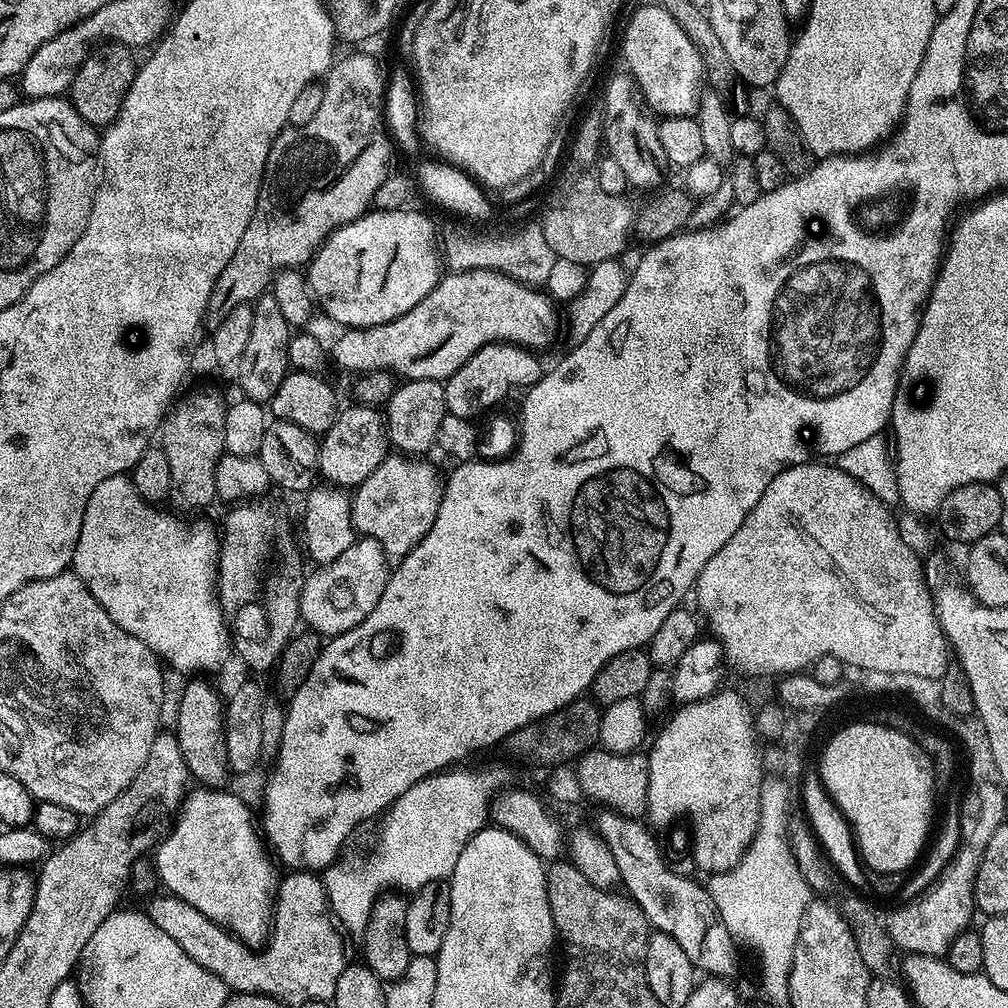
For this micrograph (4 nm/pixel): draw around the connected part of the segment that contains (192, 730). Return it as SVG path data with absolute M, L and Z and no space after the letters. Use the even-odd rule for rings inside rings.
M192 678L180 692L180 705L176 708L176 729L174 735L182 758L188 767L188 775L197 785L219 789L220 784L230 776L226 758L226 734L224 733L224 705L216 688L202 678Z

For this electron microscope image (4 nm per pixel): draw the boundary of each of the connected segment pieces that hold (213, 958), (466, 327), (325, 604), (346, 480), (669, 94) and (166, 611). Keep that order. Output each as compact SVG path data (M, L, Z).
M292 870L287 875L279 881L276 890L274 931L266 947L260 950L265 952L241 944L231 932L194 910L190 902L182 902L182 898L171 894L153 895L146 915L158 930L166 930L198 966L222 978L233 993L257 992L272 996L285 1006L298 1006L311 1000L331 1001L338 986L338 974L342 974L346 963L341 929L330 911L323 879L307 870Z
M474 268L472 271L449 271L449 276L439 281L436 287L432 289L430 294L426 294L426 298L422 298L422 302L418 302L406 314L402 314L396 320L391 320L385 324L379 324L373 328L354 328L344 330L340 337L336 340L336 345L330 348L330 356L336 359L336 364L340 368L345 368L348 372L356 372L355 374L363 374L366 372L391 372L397 377L403 378L405 381L410 380L438 380L447 381L448 377L453 376L462 365L469 360L480 348L486 344L494 344L497 342L515 342L521 346L529 346L534 350L541 350L556 336L556 308L557 305L543 291L538 292L535 287L526 283L521 283L503 272L490 271L486 268Z
M359 537L345 553L340 554L334 562L323 565L305 579L300 592L300 615L303 623L324 638L340 636L349 632L358 623L365 620L367 614L378 604L388 581L390 562L380 543L368 537Z
M355 407L348 408L345 412L343 409L319 441L319 475L323 479L325 476L329 485L345 490L354 490L362 482L366 482L366 478L370 478L370 474L378 470L378 466L390 452L385 417L381 413L379 416L375 407Z
M659 3L644 4L629 18L624 28L624 60L653 113L661 117L692 116L697 111L700 79L703 81L706 76L704 63L686 30Z
M127 475L111 476L98 482L98 487L94 490L90 502L86 502L86 514L82 514L82 530L78 534L78 542L74 546L70 568L78 578L82 578L82 582L86 582L90 594L94 594L94 598L98 598L102 610L106 610L106 614L110 614L110 618L114 618L114 622L118 622L118 626L122 626L122 630L126 630L130 634L134 634L134 638L146 642L146 646L150 646L150 650L159 656L167 667L169 664L176 672L198 674L201 673L198 671L202 668L218 667L227 658L228 652L230 656L230 629L225 621L224 611L220 608L218 595L218 557L220 555L218 536L208 528L194 528L188 533L187 526L178 517L171 516L168 512L158 512L154 508L157 507L141 498Z

